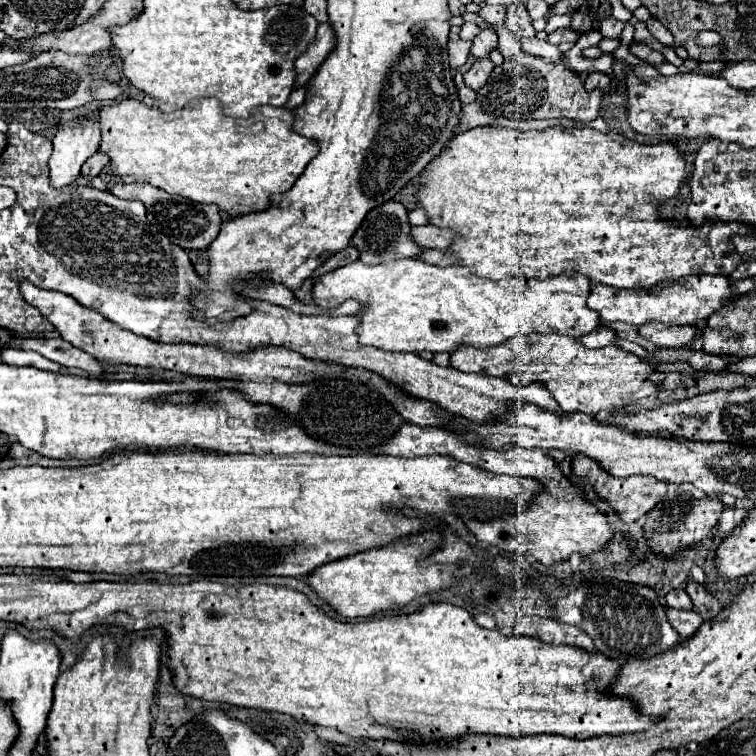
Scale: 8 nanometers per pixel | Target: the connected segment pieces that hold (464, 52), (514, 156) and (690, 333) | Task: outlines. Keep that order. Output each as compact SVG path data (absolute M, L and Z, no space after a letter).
M463 39L449 41L449 65L451 65L451 69L457 69L457 67L467 63L469 49L471 49L471 41L463 41Z
M487 125L487 127L475 127L475 129L469 129L469 131L465 131L465 133L455 135L455 137L443 147L441 155L437 155L435 161L431 161L429 167L425 167L425 171L423 171L421 177L423 177L423 181L421 181L421 185L419 185L419 191L415 193L415 199L417 199L419 207L425 209L427 221L429 221L431 225L441 227L441 229L451 229L451 231L455 233L453 243L451 243L449 249L447 249L447 251L451 253L451 257L457 259L455 265L465 265L465 267L469 267L471 271L475 271L475 275L487 277L487 279L503 279L503 277L519 277L519 275L525 275L525 277L529 277L529 279L547 279L547 277L557 277L557 275L585 275L585 277L589 277L589 279L595 281L595 283L603 283L603 285L611 285L611 287L619 287L619 289L647 289L647 287L653 287L655 283L661 283L661 281L667 281L667 279L679 279L679 277L699 275L699 273L711 273L711 275L725 275L725 277L729 277L729 275L737 269L737 251L735 251L733 243L729 243L729 237L731 237L731 235L747 235L747 233L751 233L751 227L747 227L747 225L743 225L743 223L705 223L705 225L701 225L701 227L693 227L693 225L683 227L681 223L659 219L659 217L657 217L659 201L677 195L677 193L679 193L679 185L681 185L681 181L685 179L685 159L683 159L683 153L679 153L671 143L641 145L641 143L637 143L637 141L627 141L623 135L617 135L617 133L601 133L601 131L595 131L595 129L589 129L589 127L579 129L579 127L561 127L561 125L559 125L559 127L547 127L547 129L543 129L543 131L519 131L519 129L505 129L505 127L491 127L491 125Z
M657 321L645 323L639 327L639 335L643 339L649 339L651 343L659 345L659 347L683 347L689 341L695 339L697 335L697 327L683 327L683 325L663 325Z

